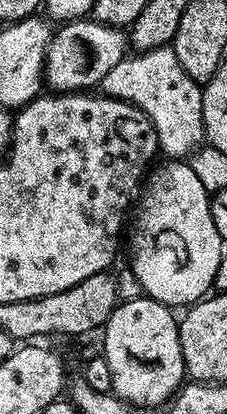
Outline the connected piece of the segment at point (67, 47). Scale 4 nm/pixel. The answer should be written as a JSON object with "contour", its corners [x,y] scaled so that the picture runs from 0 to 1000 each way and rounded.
{"contour":[[[436,43],[308,48],[225,94],[225,109],[207,116],[207,147],[189,152],[189,191],[203,210],[242,227],[401,222],[441,210],[449,191],[564,126],[568,87],[537,65]]]}

